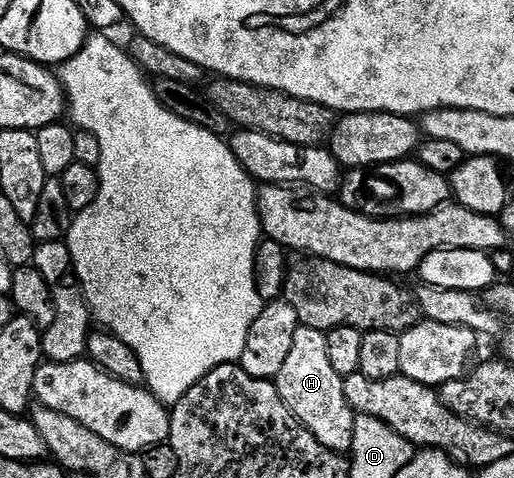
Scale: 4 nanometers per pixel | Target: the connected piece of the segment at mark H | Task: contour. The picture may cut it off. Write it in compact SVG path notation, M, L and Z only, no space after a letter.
M298 326L296 337L292 337L292 350L284 361L280 373L272 380L278 386L284 405L302 424L314 434L316 441L324 449L339 453L349 452L354 440L354 420L356 413L344 391L345 378L332 369L328 357L328 341L325 331Z

